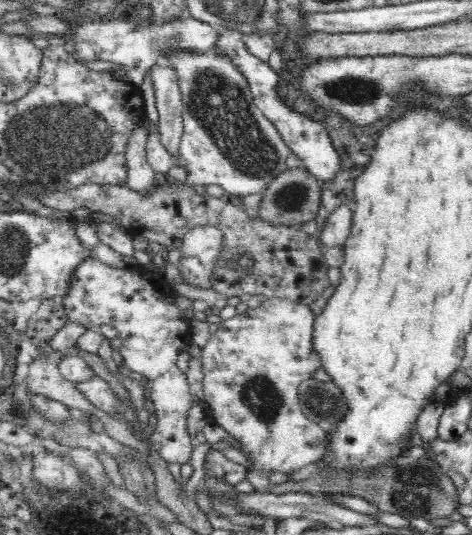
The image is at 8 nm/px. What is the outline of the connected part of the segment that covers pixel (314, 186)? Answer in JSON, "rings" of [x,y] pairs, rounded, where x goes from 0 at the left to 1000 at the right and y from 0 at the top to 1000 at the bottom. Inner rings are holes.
{"rings":[[[612,314],[589,327],[561,353],[549,406],[581,421],[631,424],[672,404],[682,368],[682,342],[646,314]]]}

